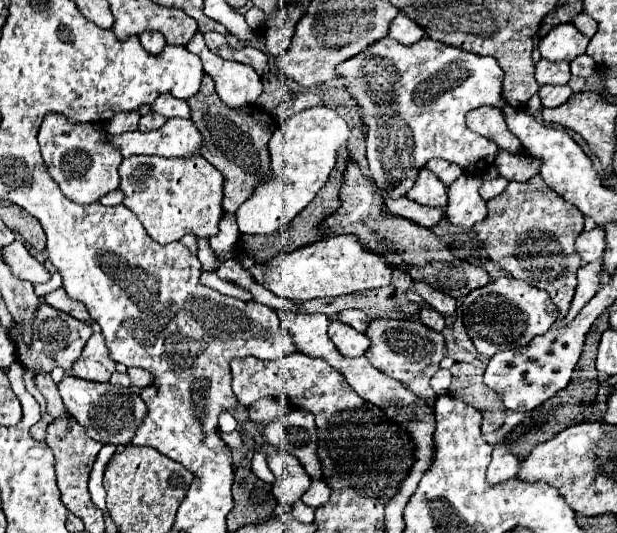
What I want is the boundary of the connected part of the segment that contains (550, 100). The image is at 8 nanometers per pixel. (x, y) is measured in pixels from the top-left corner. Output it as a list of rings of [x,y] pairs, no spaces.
[[[567,84],[562,86],[544,85],[539,88],[539,96],[541,96],[541,102],[545,108],[555,108],[555,106],[565,104],[571,94],[573,92]]]

